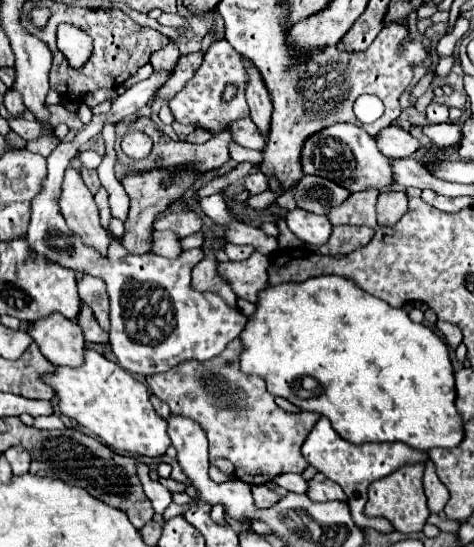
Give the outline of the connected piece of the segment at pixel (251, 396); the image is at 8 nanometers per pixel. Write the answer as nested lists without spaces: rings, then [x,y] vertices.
[[[235,340],[227,346],[219,358],[213,358],[211,362],[183,362],[183,366],[175,366],[175,370],[169,370],[167,374],[153,374],[147,376],[151,392],[169,404],[171,414],[175,416],[187,416],[193,418],[203,426],[209,438],[209,456],[211,458],[227,458],[235,466],[235,476],[241,482],[247,482],[251,486],[269,484],[275,480],[275,476],[285,472],[301,474],[307,468],[307,460],[301,454],[301,446],[307,440],[311,428],[321,418],[317,412],[295,412],[289,414],[281,410],[275,404],[275,396],[267,390],[265,380],[259,376],[251,376],[241,372],[239,368],[239,356],[243,352],[243,342]]]

